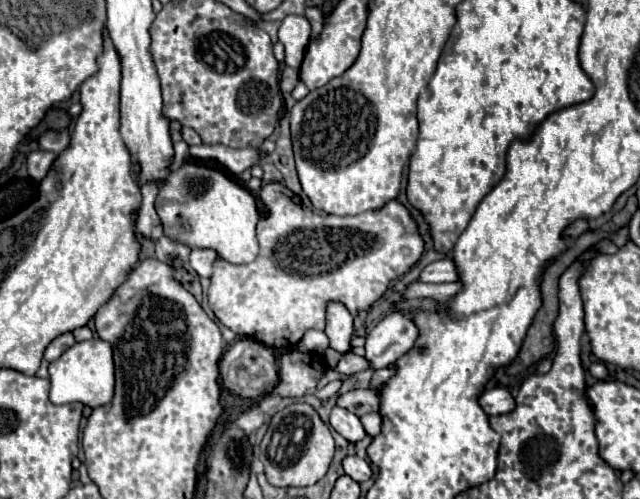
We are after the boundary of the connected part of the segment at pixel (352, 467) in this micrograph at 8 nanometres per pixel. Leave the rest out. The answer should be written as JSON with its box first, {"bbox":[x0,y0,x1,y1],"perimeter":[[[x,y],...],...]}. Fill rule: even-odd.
{"bbox":[343,456,373,482],"perimeter":[[[347,456],[343,460],[343,468],[345,468],[345,474],[349,474],[357,482],[365,482],[373,474],[371,466],[367,464],[367,460],[361,460],[359,456]]]}

